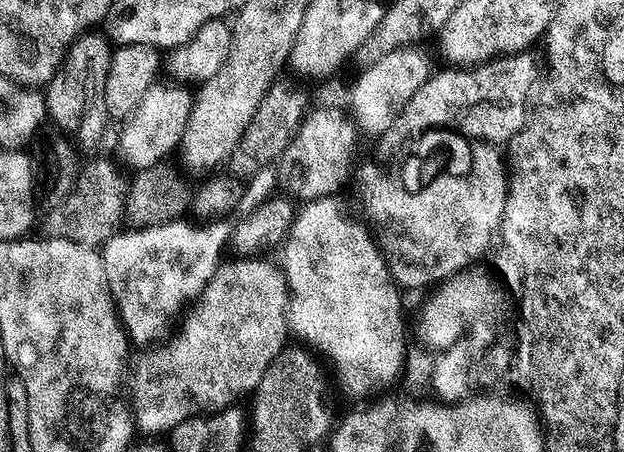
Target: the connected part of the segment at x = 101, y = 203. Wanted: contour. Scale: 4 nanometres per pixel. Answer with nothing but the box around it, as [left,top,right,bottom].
[47,157,129,250]

